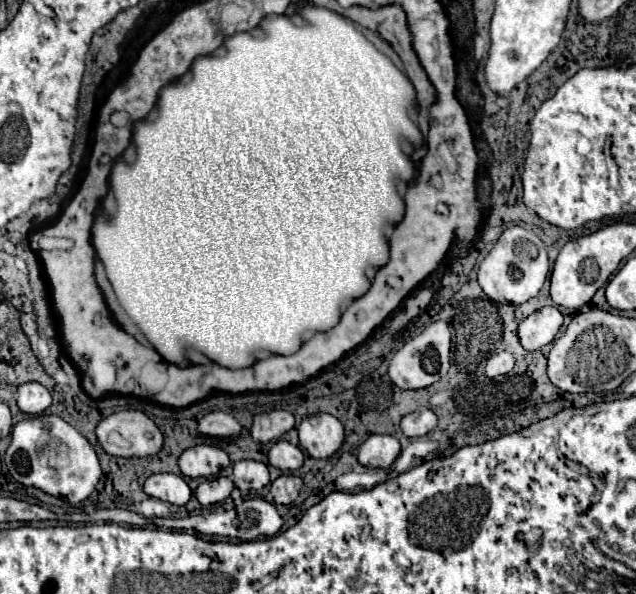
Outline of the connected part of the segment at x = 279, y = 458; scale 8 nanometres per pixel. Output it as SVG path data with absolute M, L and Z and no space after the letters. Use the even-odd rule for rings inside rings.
M277 441L269 449L269 463L281 471L295 471L303 465L303 451L289 441Z

